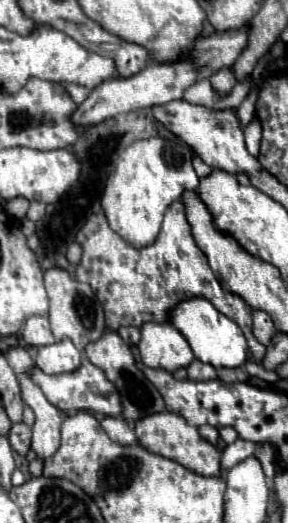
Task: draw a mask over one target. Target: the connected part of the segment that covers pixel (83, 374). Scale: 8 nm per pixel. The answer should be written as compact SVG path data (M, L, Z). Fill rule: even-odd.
M86 357L82 359L80 367L76 371L70 371L70 373L46 375L38 367L32 367L28 371L28 375L42 389L46 399L64 413L92 411L96 415L108 415L108 417L120 417L122 415L122 403L120 403L120 393L118 393L116 385L112 381L108 381L108 377L102 373L102 369L92 365Z

